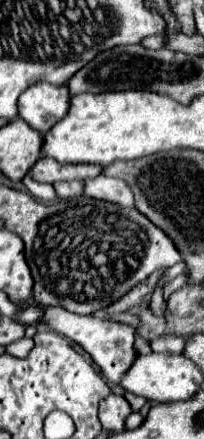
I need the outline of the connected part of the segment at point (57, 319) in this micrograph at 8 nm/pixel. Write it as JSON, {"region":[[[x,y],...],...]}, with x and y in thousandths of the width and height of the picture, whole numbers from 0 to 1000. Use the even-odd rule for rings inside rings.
{"region":[[[132,679],[113,692],[93,692],[93,702],[142,702],[142,697],[191,697],[211,706],[201,715],[201,733],[240,747],[240,752],[270,752],[328,770],[348,770],[358,779],[397,784],[436,806],[446,815],[466,820],[466,829],[505,843],[515,861],[554,875],[583,875],[593,861],[613,856],[613,847],[642,838],[642,829],[662,825],[672,815],[672,797],[652,793],[652,779],[662,779],[662,747],[632,743],[632,738],[593,738],[593,733],[544,733],[544,729],[495,729],[475,720],[387,720],[387,715],[348,715],[328,711],[319,702],[289,702],[289,697],[211,697],[211,692],[181,692],[152,679]]]}

